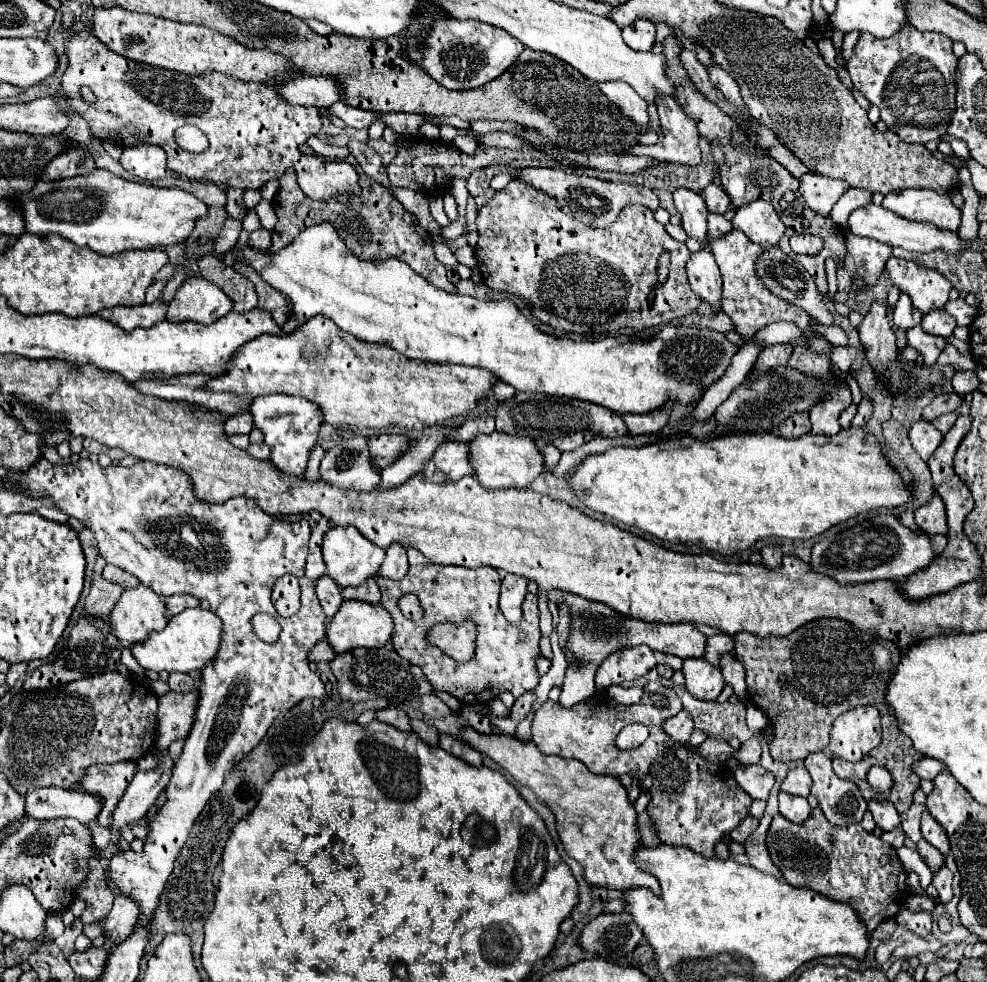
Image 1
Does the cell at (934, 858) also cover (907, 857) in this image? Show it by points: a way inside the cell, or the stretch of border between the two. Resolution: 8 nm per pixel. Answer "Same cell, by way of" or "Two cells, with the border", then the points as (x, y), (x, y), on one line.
Two cells, with the border (915, 847), (917, 851), (920, 853), (922, 860), (924, 860), (924, 862), (928, 865), (928, 868), (930, 868), (930, 870), (933, 873)

